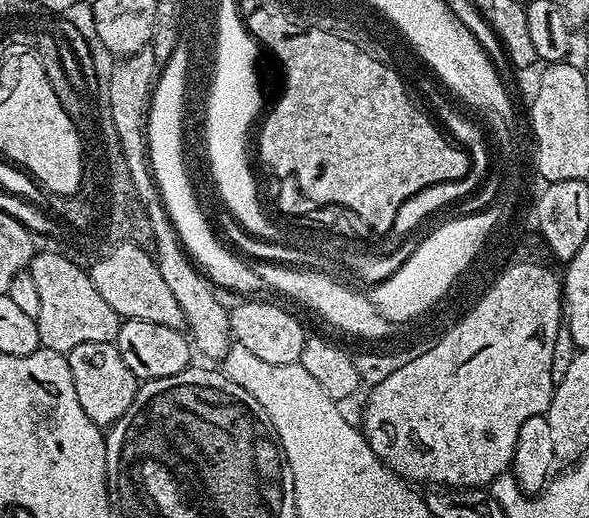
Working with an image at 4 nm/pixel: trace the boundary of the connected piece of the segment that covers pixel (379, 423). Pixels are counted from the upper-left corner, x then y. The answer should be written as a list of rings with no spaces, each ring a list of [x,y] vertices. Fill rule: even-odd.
[[[523,261],[516,271],[508,271],[507,274],[501,273],[490,293],[486,295],[484,303],[480,303],[480,311],[468,319],[468,323],[460,323],[436,351],[428,351],[424,358],[416,357],[414,361],[407,362],[400,369],[394,369],[386,381],[378,381],[367,392],[368,400],[364,403],[364,423],[362,430],[364,440],[374,449],[376,457],[384,462],[388,468],[401,479],[407,479],[413,484],[428,483],[424,485],[435,485],[440,489],[484,489],[491,484],[493,479],[505,474],[511,468],[512,458],[516,452],[516,442],[518,433],[522,425],[530,417],[544,415],[547,412],[550,401],[552,400],[552,374],[550,365],[552,364],[552,354],[554,353],[554,341],[558,337],[562,326],[562,279],[548,267],[543,267],[540,263],[529,263]]]

